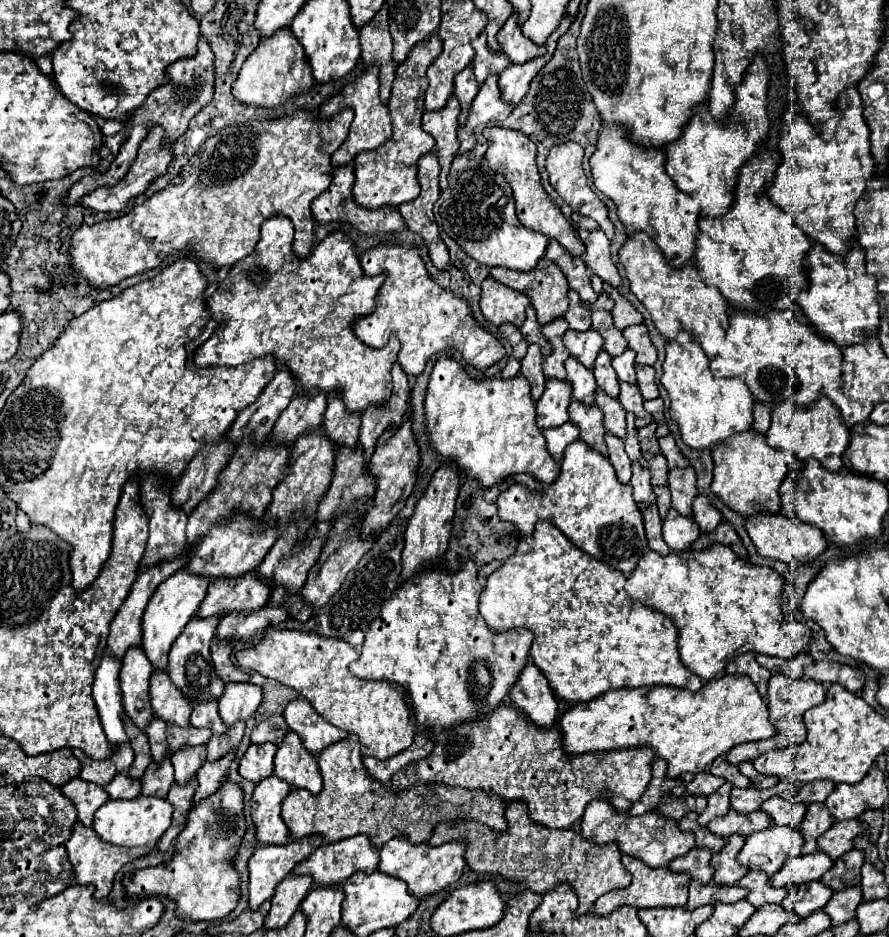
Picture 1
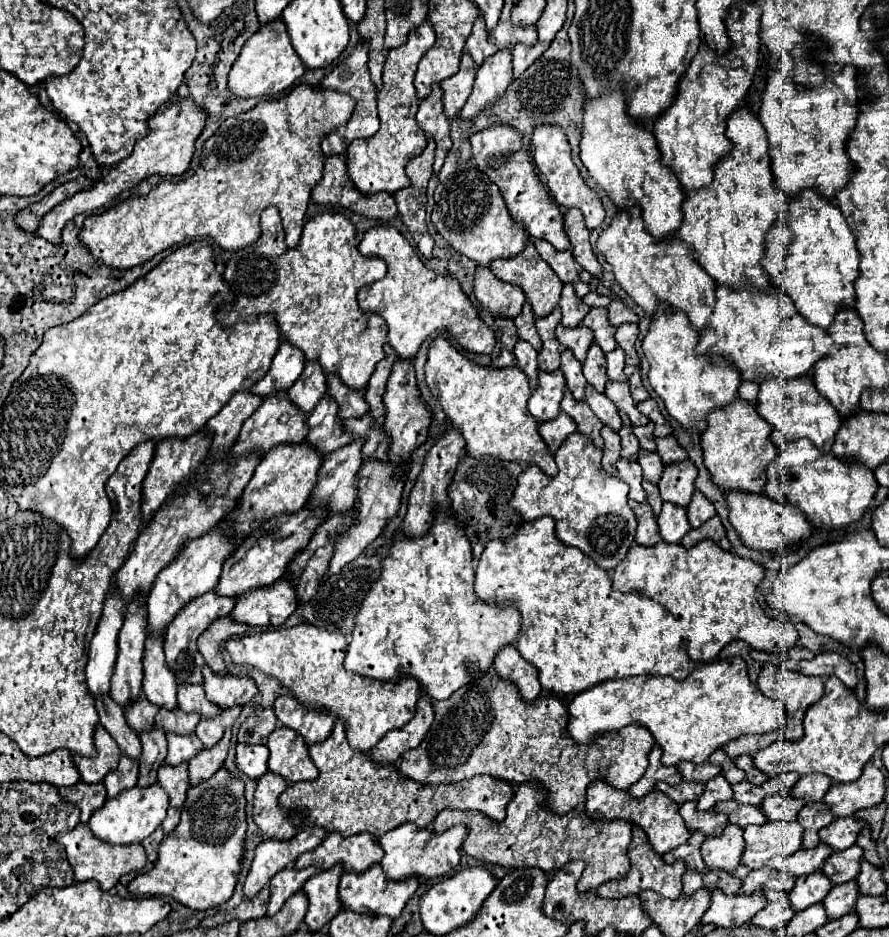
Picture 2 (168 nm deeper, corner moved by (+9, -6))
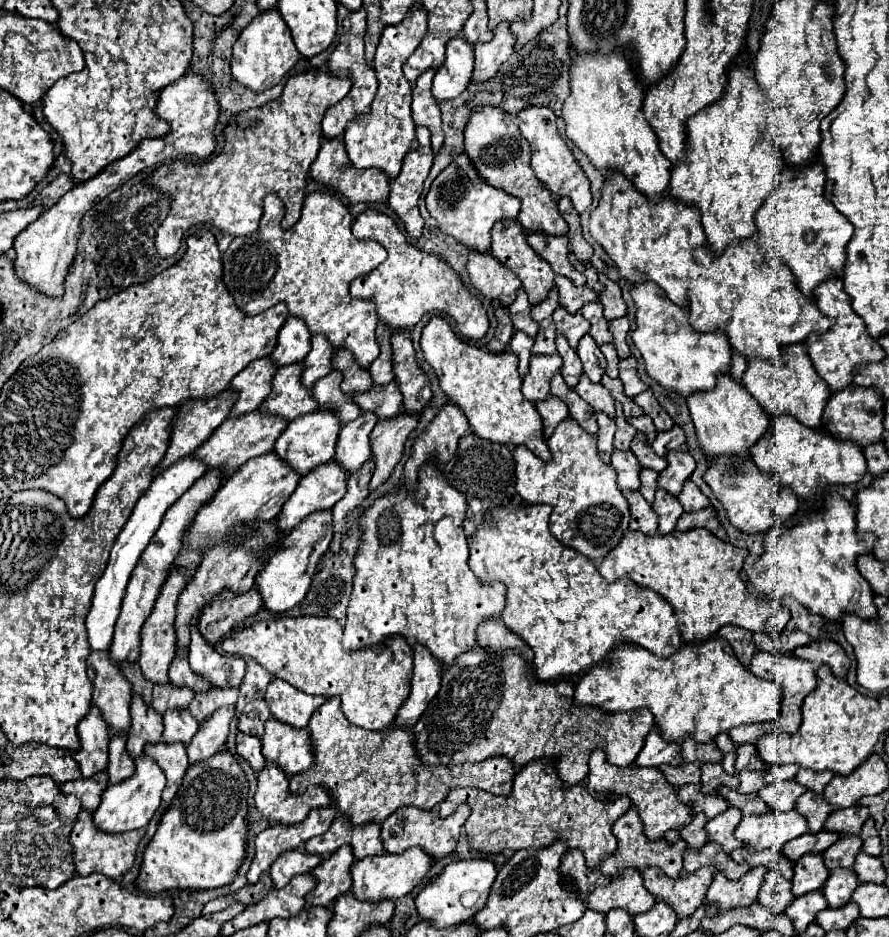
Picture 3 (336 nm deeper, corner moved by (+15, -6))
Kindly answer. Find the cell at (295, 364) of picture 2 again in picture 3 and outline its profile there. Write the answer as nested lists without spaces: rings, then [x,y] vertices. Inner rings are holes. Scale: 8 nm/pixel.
[[[289,316],[285,326],[279,330],[277,346],[275,346],[273,354],[271,354],[271,360],[277,366],[301,362],[309,354],[309,350],[311,350],[309,328],[299,318]]]

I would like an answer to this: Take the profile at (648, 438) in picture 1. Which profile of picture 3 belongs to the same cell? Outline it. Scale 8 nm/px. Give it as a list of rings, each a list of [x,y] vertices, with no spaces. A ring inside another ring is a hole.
[[[643,414],[643,416],[639,416],[639,418],[629,418],[629,424],[635,426],[639,432],[643,432],[643,434],[647,436],[647,442],[649,442],[649,444],[655,440],[657,430],[655,430],[655,426],[653,426],[653,420],[651,420],[647,414]]]

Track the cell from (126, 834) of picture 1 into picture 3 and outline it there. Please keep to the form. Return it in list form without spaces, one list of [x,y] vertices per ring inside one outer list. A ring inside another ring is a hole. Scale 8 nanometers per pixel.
[[[143,754],[141,758],[135,760],[135,774],[131,778],[119,782],[119,784],[111,784],[103,792],[101,804],[93,814],[95,826],[99,830],[111,832],[111,834],[129,832],[129,830],[137,830],[137,828],[147,826],[151,816],[155,814],[155,810],[161,804],[163,788],[165,788],[165,774],[161,774],[161,768],[157,766],[157,762],[153,762],[153,758]]]

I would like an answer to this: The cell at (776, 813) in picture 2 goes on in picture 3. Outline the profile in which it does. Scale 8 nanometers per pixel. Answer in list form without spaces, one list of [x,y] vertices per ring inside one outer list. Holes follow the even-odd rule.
[[[785,780],[785,782],[773,782],[765,788],[761,788],[757,794],[777,812],[787,812],[795,808],[795,800],[805,792],[805,786],[801,786],[797,780]]]

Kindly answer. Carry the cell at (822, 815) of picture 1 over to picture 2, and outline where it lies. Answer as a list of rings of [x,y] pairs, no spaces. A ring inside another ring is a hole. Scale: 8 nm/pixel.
[[[807,802],[797,814],[797,822],[803,826],[803,848],[815,848],[819,844],[817,832],[833,822],[833,814],[823,802]]]

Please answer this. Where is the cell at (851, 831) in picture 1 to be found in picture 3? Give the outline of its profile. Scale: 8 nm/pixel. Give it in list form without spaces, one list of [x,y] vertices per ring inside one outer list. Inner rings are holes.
[[[861,804],[857,806],[849,806],[849,808],[839,808],[833,810],[833,814],[829,814],[827,822],[825,822],[825,830],[837,832],[837,834],[859,834],[865,820],[869,818],[869,810],[863,808]]]

